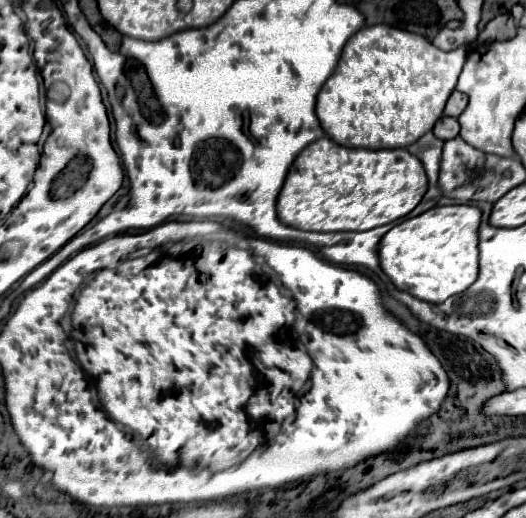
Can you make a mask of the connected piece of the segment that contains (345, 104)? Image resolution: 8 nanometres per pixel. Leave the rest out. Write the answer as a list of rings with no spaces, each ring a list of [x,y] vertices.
[[[391,25],[357,31],[343,49],[335,73],[317,95],[317,117],[329,139],[345,147],[409,147],[441,119],[465,65],[467,45],[441,51],[421,35]]]

